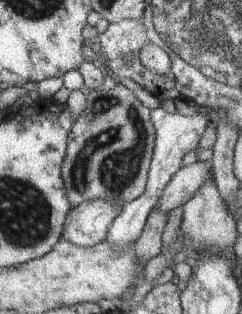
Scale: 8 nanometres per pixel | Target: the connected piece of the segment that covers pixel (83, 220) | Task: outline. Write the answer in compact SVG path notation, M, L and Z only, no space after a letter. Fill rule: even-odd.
M105 199L88 200L74 206L67 217L63 238L85 248L105 241L110 225L124 206Z

